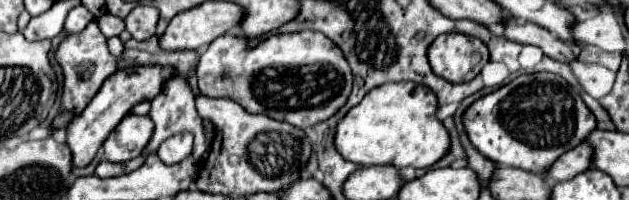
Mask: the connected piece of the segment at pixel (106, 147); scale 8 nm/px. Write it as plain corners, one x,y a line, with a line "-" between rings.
127,115
115,127
115,131
103,143
103,153
107,161
123,163
133,157
139,157
151,139
153,121
141,115

